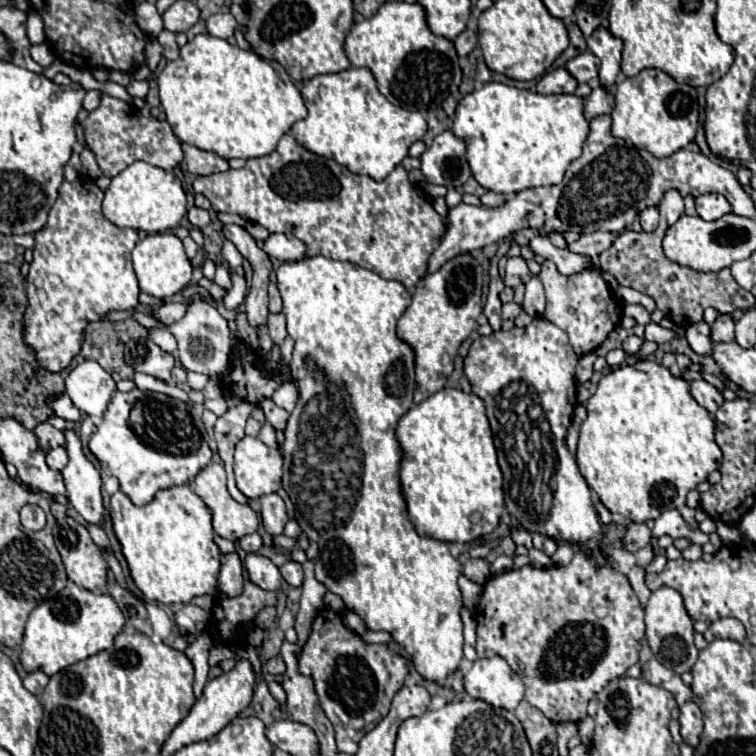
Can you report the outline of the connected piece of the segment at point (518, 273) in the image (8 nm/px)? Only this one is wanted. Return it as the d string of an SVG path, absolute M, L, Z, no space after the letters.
M507 258L507 266L505 266L505 286L517 288L521 284L525 284L531 278L531 272L527 268L527 262L523 258Z

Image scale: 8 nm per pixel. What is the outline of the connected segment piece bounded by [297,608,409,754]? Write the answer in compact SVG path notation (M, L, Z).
M323 608L313 620L313 632L299 656L299 674L313 680L321 710L333 724L337 750L355 754L359 740L373 730L389 712L393 696L403 688L409 672L405 658L391 654L385 644L363 644L359 634L347 630L329 608Z

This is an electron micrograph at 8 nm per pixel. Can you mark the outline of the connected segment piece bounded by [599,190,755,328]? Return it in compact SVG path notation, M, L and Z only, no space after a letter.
M667 190L659 204L659 214L661 222L653 234L623 232L617 236L613 246L599 256L601 266L609 274L613 274L621 286L629 286L637 292L651 296L657 308L679 328L687 328L695 322L701 322L703 310L707 308L715 308L719 314L733 314L735 310L745 312L755 308L755 298L733 280L729 268L705 274L691 270L689 266L679 266L663 254L663 234L683 216L683 196L677 190Z

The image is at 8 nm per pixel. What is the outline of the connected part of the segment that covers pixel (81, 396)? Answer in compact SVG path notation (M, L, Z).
M91 360L77 364L65 378L65 394L89 416L101 416L105 412L113 390L115 382L111 374Z

